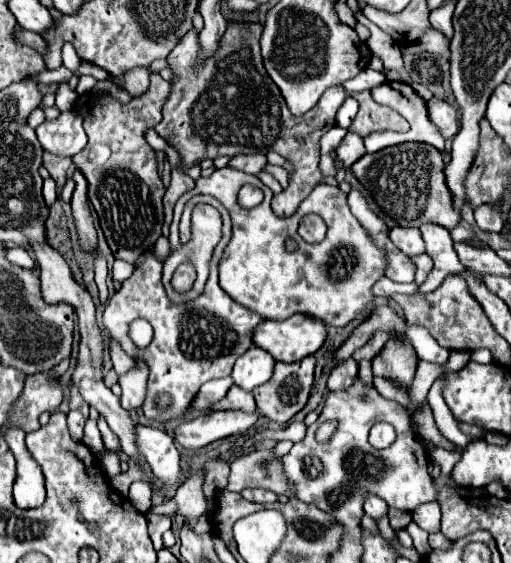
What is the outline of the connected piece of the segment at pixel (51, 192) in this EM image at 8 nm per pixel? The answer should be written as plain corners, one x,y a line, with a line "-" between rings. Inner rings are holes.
47,178
43,182
43,198
45,198
45,204
51,206
55,200
57,200
57,194
55,194
55,180
53,178

